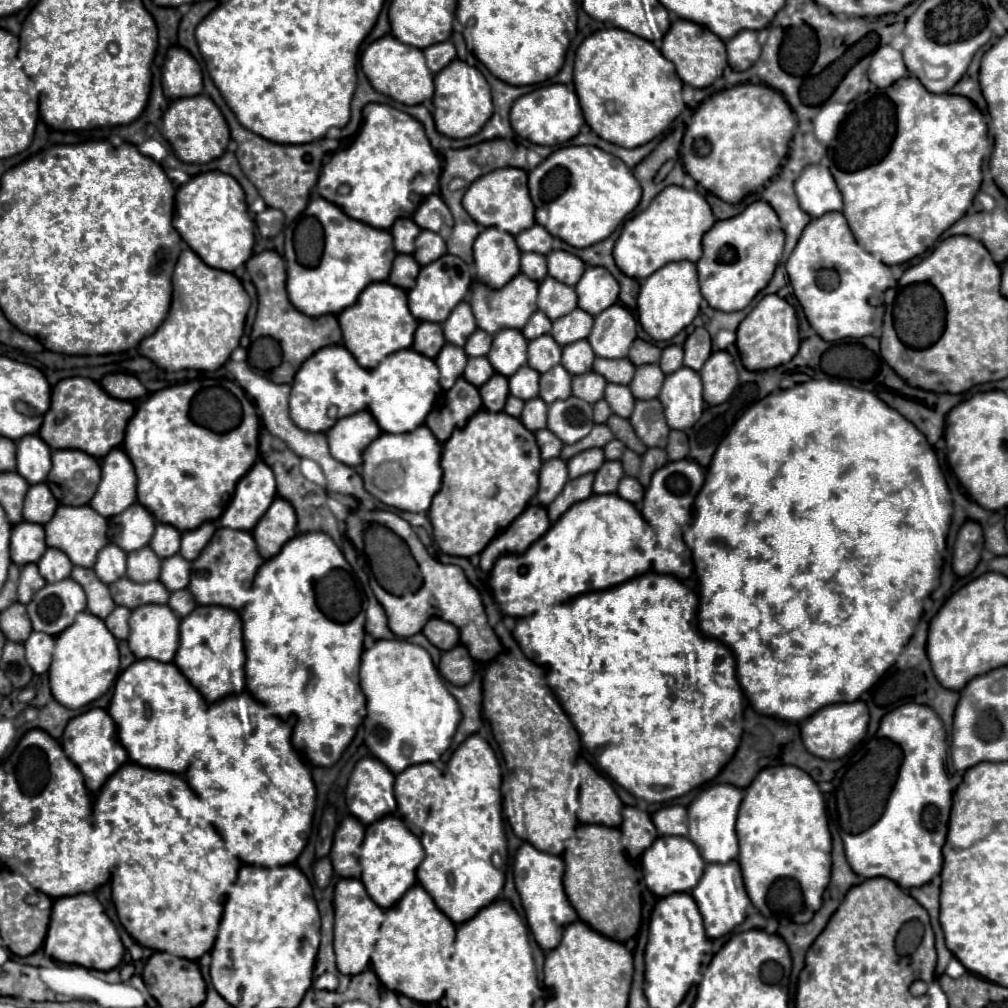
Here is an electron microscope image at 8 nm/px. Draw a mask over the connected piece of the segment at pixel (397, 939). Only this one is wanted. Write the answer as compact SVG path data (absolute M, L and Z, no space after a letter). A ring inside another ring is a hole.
M416 883L410 887L394 907L386 909L380 939L372 953L372 969L382 985L410 999L418 999L418 1003L438 1003L450 987L448 963L456 951L454 941L458 925L438 911L422 885Z

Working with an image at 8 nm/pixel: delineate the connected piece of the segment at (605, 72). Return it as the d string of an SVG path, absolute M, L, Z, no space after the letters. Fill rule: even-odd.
M616 27L596 31L594 35L586 37L584 43L578 47L576 63L574 63L574 87L576 87L578 99L580 99L584 119L590 125L590 129L598 137L602 137L614 145L628 147L628 149L652 141L684 109L682 81L676 77L674 65L650 41L646 41L630 31L616 29ZM606 101L616 103L616 111L612 115L608 115L604 109Z

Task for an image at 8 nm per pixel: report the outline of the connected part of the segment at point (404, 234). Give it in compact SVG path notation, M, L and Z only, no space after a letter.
M410 217L396 219L390 233L394 237L394 249L398 253L414 253L414 239L418 237L420 227Z

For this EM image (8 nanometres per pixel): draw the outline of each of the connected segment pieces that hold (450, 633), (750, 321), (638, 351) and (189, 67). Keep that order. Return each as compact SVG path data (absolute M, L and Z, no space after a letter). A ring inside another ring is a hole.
M432 617L432 619L424 625L422 633L424 633L424 635L428 637L428 641L430 641L434 647L438 647L440 651L448 651L450 647L454 647L454 645L458 643L458 629L456 629L452 623L442 621L442 619L438 619L438 617Z
M766 295L740 323L738 331L738 351L742 357L742 363L748 371L764 371L772 367L780 367L788 363L796 353L800 345L800 335L798 335L798 319L796 311L792 305L788 305L782 297L778 295Z
M636 339L630 347L628 359L638 367L638 365L644 365L644 363L658 363L660 355L662 355L662 351L656 345L646 343L642 339Z
M174 45L166 53L166 63L162 69L162 85L164 93L170 99L200 95L202 85L202 69L198 61L180 45Z

